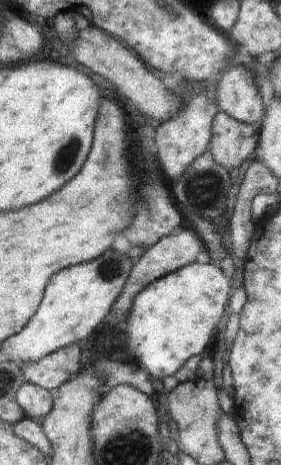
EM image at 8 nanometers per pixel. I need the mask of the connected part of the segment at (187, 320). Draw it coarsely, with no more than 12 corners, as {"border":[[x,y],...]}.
{"border":[[213,263],[136,297],[132,361],[153,378],[202,353],[230,297]]}

